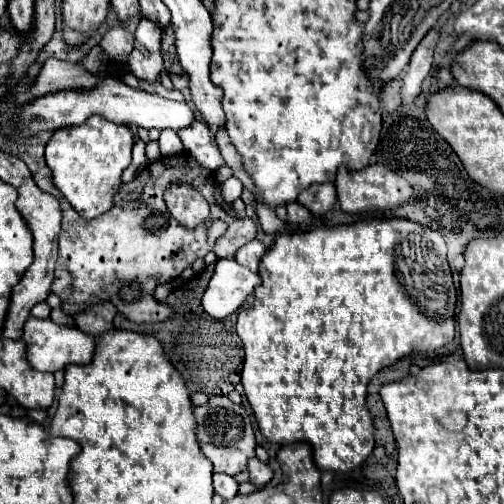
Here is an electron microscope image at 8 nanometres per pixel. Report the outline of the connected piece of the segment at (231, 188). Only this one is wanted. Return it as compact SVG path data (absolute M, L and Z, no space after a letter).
M230 177L221 184L221 192L223 199L227 203L233 203L240 198L243 190L243 185L236 177Z

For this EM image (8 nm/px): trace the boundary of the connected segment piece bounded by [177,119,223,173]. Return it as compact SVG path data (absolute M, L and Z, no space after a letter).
M193 121L193 125L189 125L189 129L181 129L177 133L185 145L185 151L207 171L217 171L223 165L223 159L219 155L217 145L211 139L209 127L203 121Z

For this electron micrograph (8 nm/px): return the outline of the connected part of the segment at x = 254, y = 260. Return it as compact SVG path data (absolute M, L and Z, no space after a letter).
M253 239L249 245L243 245L243 247L237 251L235 259L237 259L239 265L245 265L245 267L249 267L251 271L257 273L263 255L265 255L265 245L263 245L261 241Z

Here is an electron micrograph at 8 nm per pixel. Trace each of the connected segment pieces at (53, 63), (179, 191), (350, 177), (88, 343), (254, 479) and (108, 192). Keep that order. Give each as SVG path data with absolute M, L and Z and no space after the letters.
M47 59L31 85L31 93L39 97L45 93L53 93L55 89L89 89L93 81L97 81L97 77L87 73L77 63Z
M171 185L165 191L165 201L171 215L185 229L195 229L199 223L209 219L209 203L189 185Z
M369 165L361 171L347 171L347 169L339 169L337 179L335 179L335 187L337 187L337 197L341 203L341 209L345 213L357 215L357 213L365 213L371 209L379 209L379 211L391 211L397 209L405 203L409 203L411 195L413 195L413 187L399 175L395 175L389 167L385 165Z
M29 317L25 323L23 341L27 347L27 359L31 367L43 373L55 373L65 365L85 365L93 359L95 349L95 339L79 331L77 327L65 327L53 323L51 319L35 319L35 317Z
M253 457L253 459L247 463L247 467L249 467L249 481L251 481L257 489L263 489L263 487L271 481L271 477L273 477L273 471L269 469L269 465L267 465L267 463L261 463L257 457Z
M97 115L89 117L85 125L61 129L49 139L45 161L53 173L53 183L83 219L95 219L111 209L113 197L121 187L121 173L131 163L133 143L129 127L105 121Z

